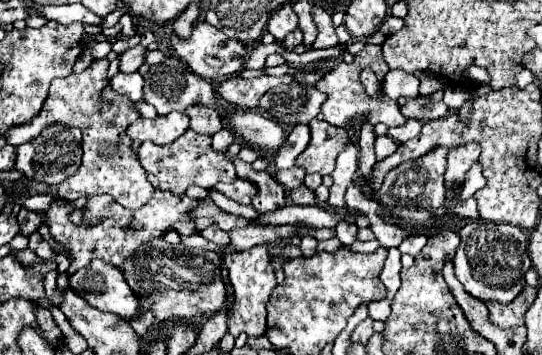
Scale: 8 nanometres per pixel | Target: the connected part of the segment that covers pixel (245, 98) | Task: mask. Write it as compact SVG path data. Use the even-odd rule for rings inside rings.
M262 75L262 77L254 77L254 79L242 79L242 77L236 77L236 79L228 79L228 81L222 81L217 92L224 101L228 103L234 103L236 107L242 107L242 109L254 109L258 105L258 99L270 89L270 87L276 87L280 83L292 83L294 77L292 75L282 75L282 77L270 77L270 75Z

